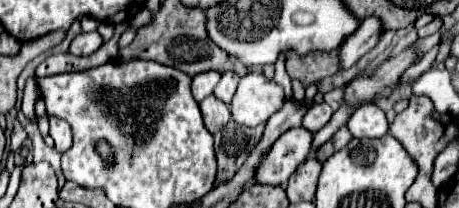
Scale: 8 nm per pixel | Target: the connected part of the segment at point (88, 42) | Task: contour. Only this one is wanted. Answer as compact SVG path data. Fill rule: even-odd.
M97 31L81 33L71 41L69 53L73 53L73 55L91 55L91 53L95 53L99 49L101 43L103 43L103 39L101 39L101 35Z

